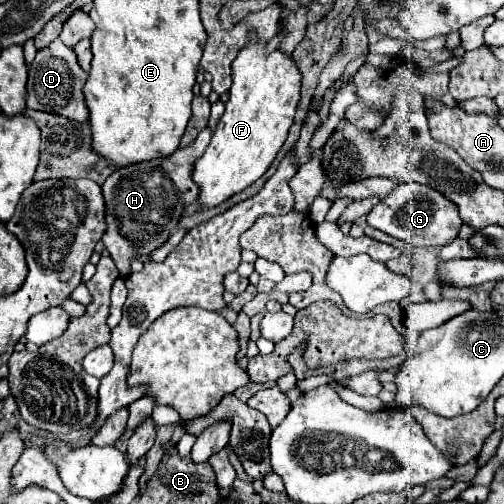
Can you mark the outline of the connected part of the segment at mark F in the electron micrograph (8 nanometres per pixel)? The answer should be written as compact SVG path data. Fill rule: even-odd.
M250 39L232 63L234 83L226 111L204 155L194 165L194 181L200 185L200 205L214 207L234 193L246 189L260 179L272 165L276 153L286 141L288 129L294 123L296 105L300 101L302 73L292 55L282 49L266 53L266 43Z

